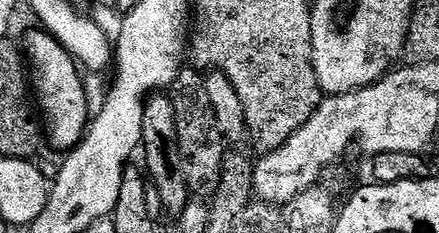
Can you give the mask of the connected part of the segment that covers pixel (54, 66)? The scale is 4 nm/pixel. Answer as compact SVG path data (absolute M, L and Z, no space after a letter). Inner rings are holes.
M43 27L35 28L25 35L24 41L22 40L22 52L30 70L30 89L42 118L42 129L46 134L47 144L49 141L56 149L71 151L84 138L90 124L88 93L84 90L83 79L80 78L82 69L76 58L68 54L66 47L58 43L53 33Z

